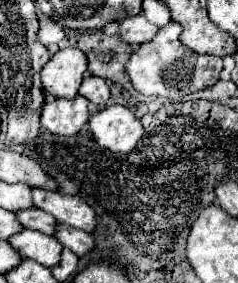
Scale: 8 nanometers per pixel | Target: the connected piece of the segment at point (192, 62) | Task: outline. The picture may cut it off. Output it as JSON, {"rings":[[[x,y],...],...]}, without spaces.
{"rings":[[[168,22],[158,34],[150,40],[140,44],[140,48],[130,56],[126,72],[134,84],[134,88],[144,96],[164,96],[172,102],[182,100],[186,94],[208,88],[218,82],[218,74],[222,70],[220,58],[212,54],[198,54],[184,46],[178,36],[182,28],[176,22]]]}

